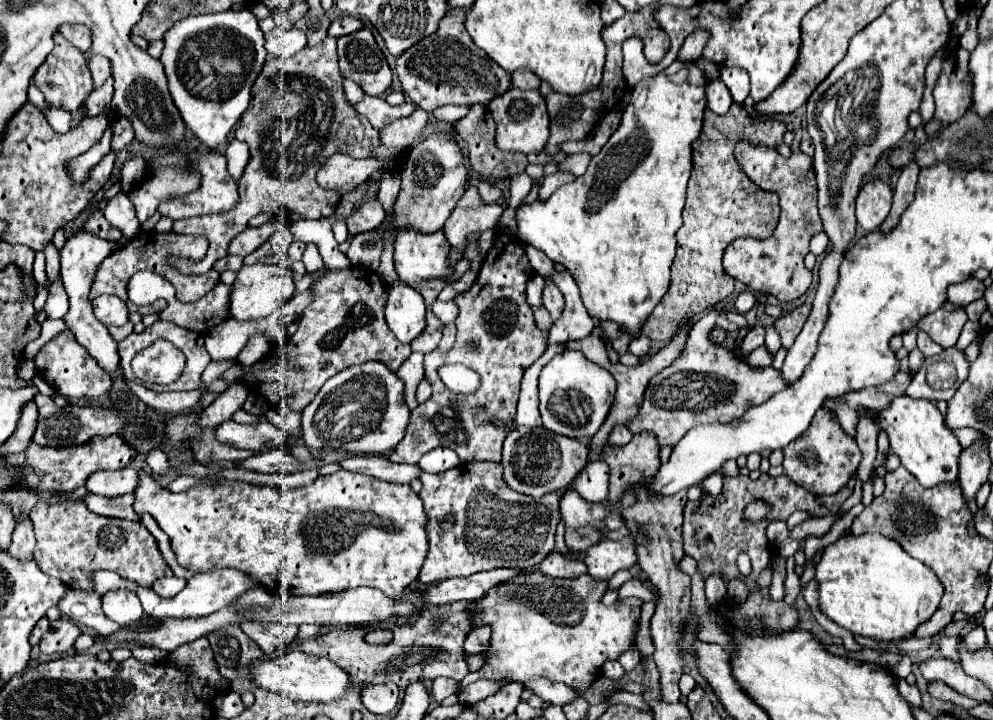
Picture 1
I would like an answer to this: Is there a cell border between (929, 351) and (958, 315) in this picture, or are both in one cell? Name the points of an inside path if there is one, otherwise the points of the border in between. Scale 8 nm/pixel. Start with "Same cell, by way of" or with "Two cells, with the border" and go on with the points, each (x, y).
Two cells, with the border (919, 330), (928, 333), (928, 335), (938, 345), (945, 347), (945, 349)

